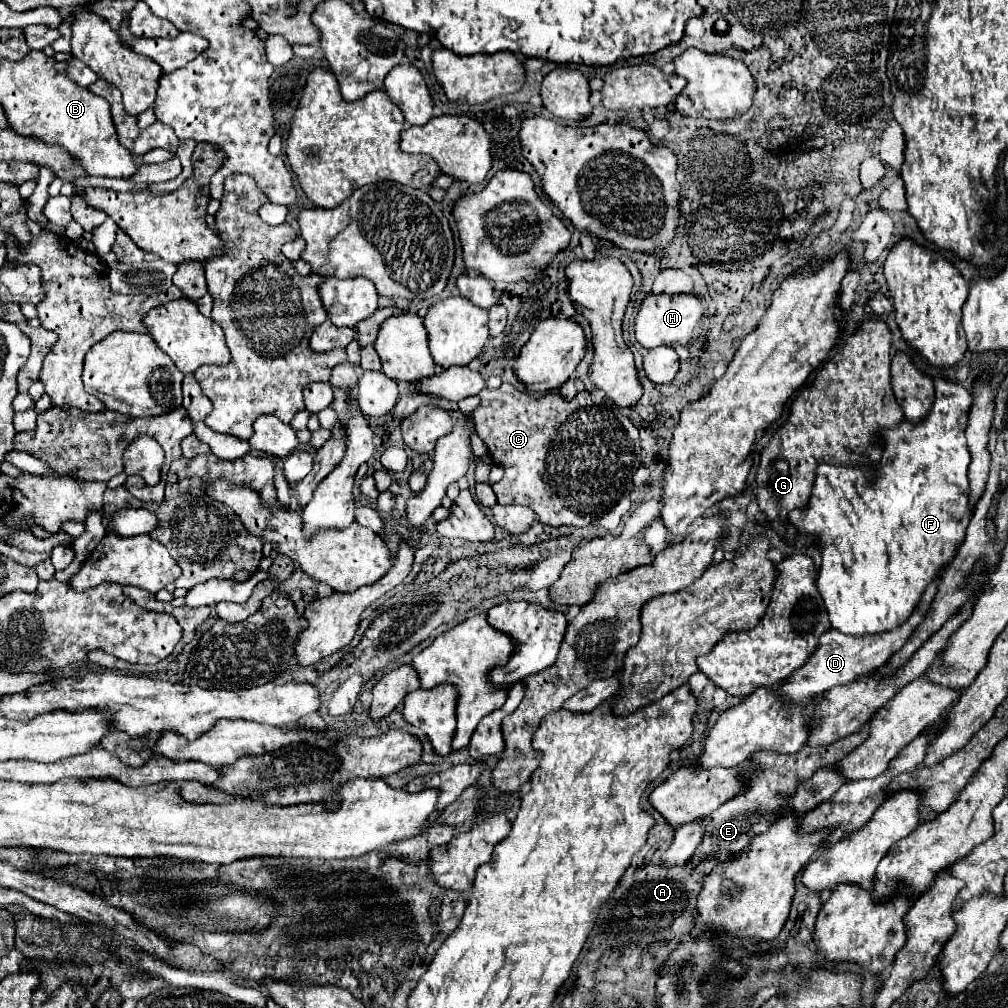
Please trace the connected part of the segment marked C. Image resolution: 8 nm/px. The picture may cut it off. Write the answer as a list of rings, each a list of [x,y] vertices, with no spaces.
[[[501,384],[497,390],[481,390],[479,398],[481,404],[471,414],[477,434],[485,442],[493,464],[505,470],[505,476],[493,484],[499,504],[529,506],[539,516],[539,522],[551,526],[589,526],[633,490],[631,476],[641,466],[639,430],[611,400],[595,402],[587,390],[579,392],[569,402],[557,392],[533,398],[511,384]]]

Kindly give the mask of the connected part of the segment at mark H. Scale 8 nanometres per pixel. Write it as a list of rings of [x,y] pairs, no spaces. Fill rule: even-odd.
[[[647,294],[635,316],[635,338],[643,348],[655,348],[661,344],[685,346],[695,332],[703,316],[703,306],[693,294]]]

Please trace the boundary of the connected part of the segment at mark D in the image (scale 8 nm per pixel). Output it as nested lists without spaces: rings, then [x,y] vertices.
[[[941,574],[937,576],[937,578],[933,578],[933,582],[927,586],[927,590],[925,590],[925,594],[921,596],[921,602],[917,604],[917,610],[909,616],[909,622],[903,622],[897,630],[893,630],[893,634],[865,634],[865,638],[853,638],[853,636],[847,636],[847,634],[841,634],[839,630],[827,630],[821,638],[819,638],[819,646],[817,646],[817,650],[815,650],[815,654],[805,662],[805,666],[801,666],[801,668],[797,668],[791,676],[789,676],[789,680],[779,688],[779,692],[785,696],[785,698],[789,698],[791,702],[799,702],[799,704],[805,704],[805,702],[811,702],[815,696],[819,696],[819,694],[823,694],[825,690],[829,690],[829,688],[833,688],[833,686],[837,686],[837,684],[849,684],[849,682],[853,682],[853,680],[857,680],[859,676],[867,676],[867,674],[871,674],[873,670],[877,670],[879,666],[883,666],[883,664],[887,664],[887,660],[891,658],[891,654],[895,654],[907,640],[909,640],[909,636],[911,636],[911,632],[915,630],[915,626],[921,622],[921,618],[923,618],[923,614],[925,614],[925,610],[931,606],[931,600],[935,598],[935,592],[937,592],[937,588],[933,588],[933,586],[937,586],[939,584],[939,578],[941,578]]]

